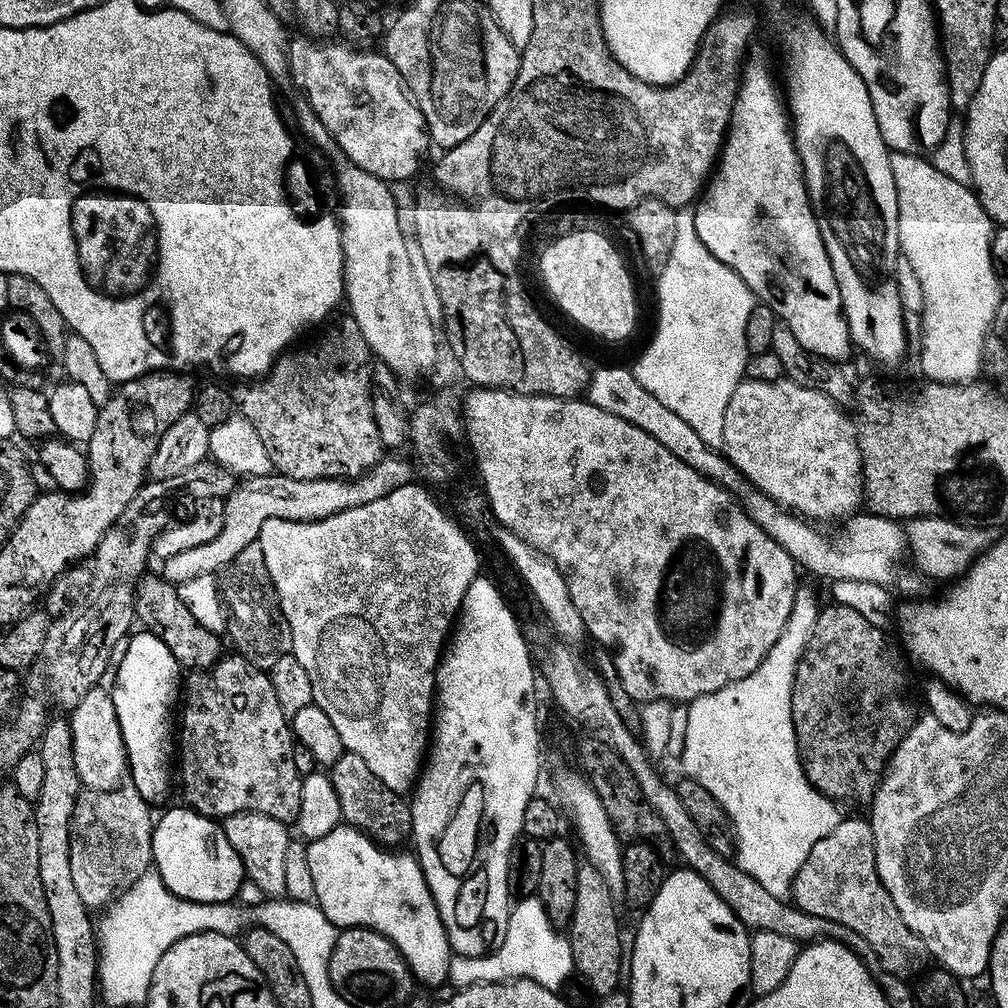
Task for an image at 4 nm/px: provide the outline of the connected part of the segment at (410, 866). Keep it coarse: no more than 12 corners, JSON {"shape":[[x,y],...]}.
{"shape":[[351,826],[307,845],[315,903],[413,977],[454,955],[415,855]]}

